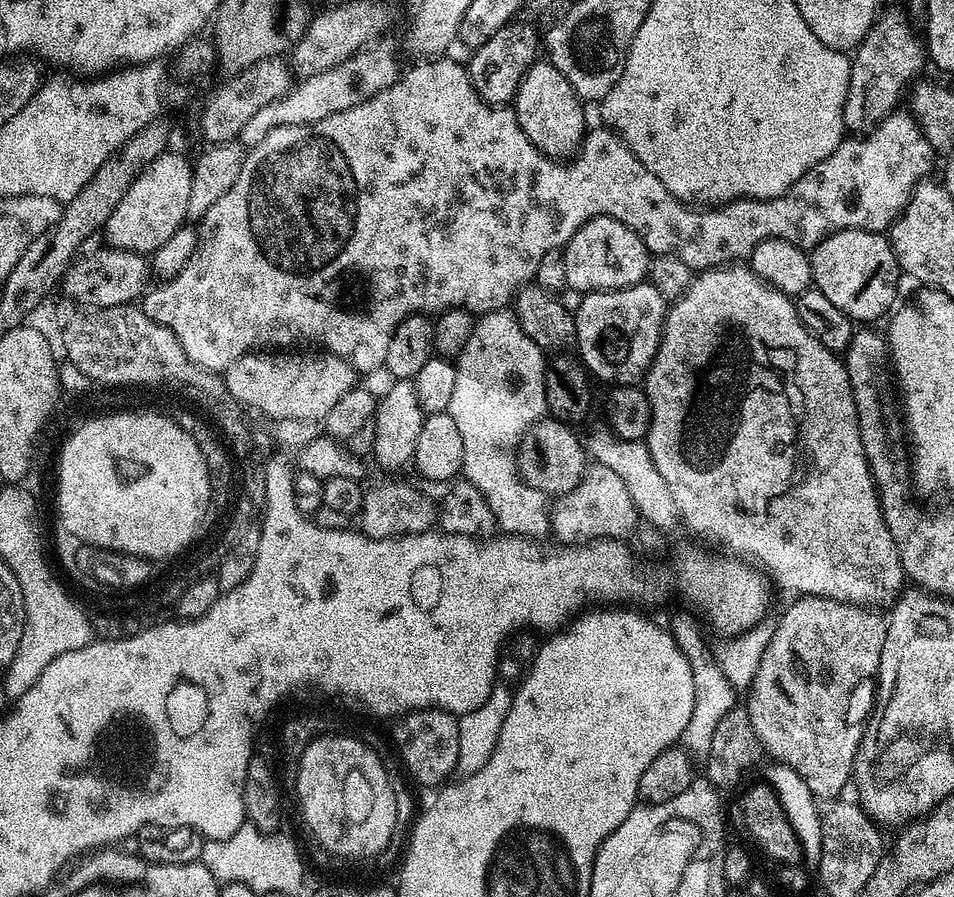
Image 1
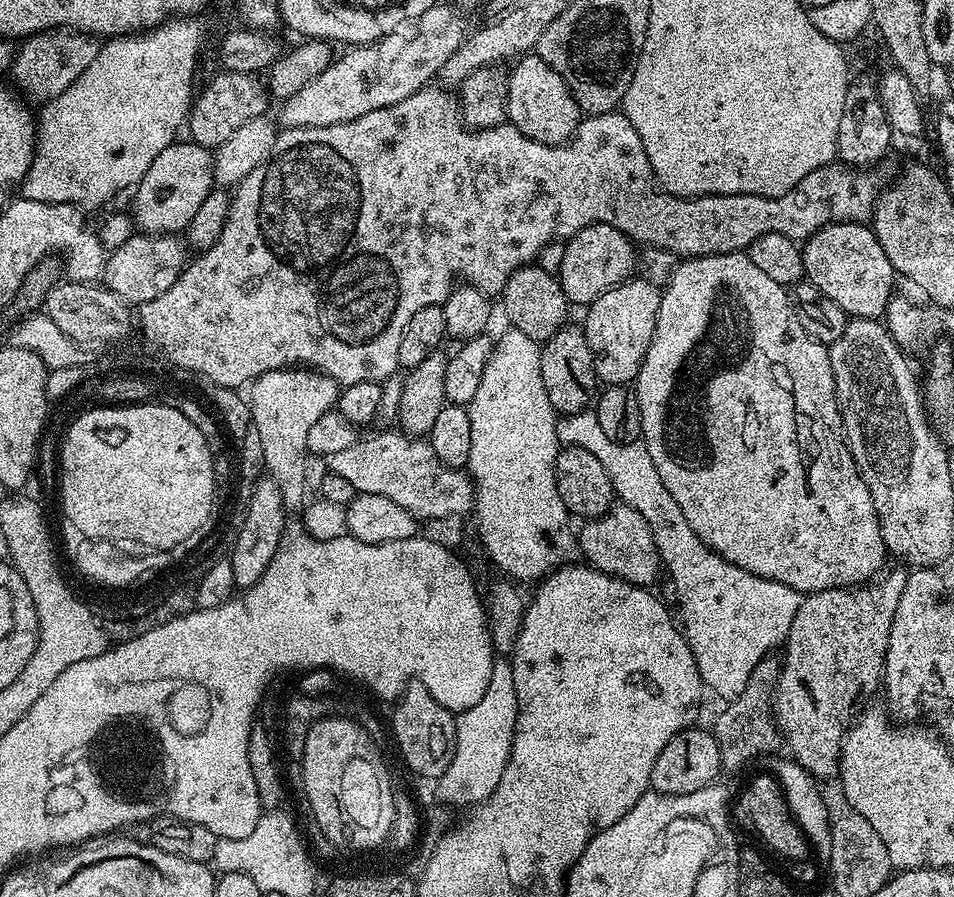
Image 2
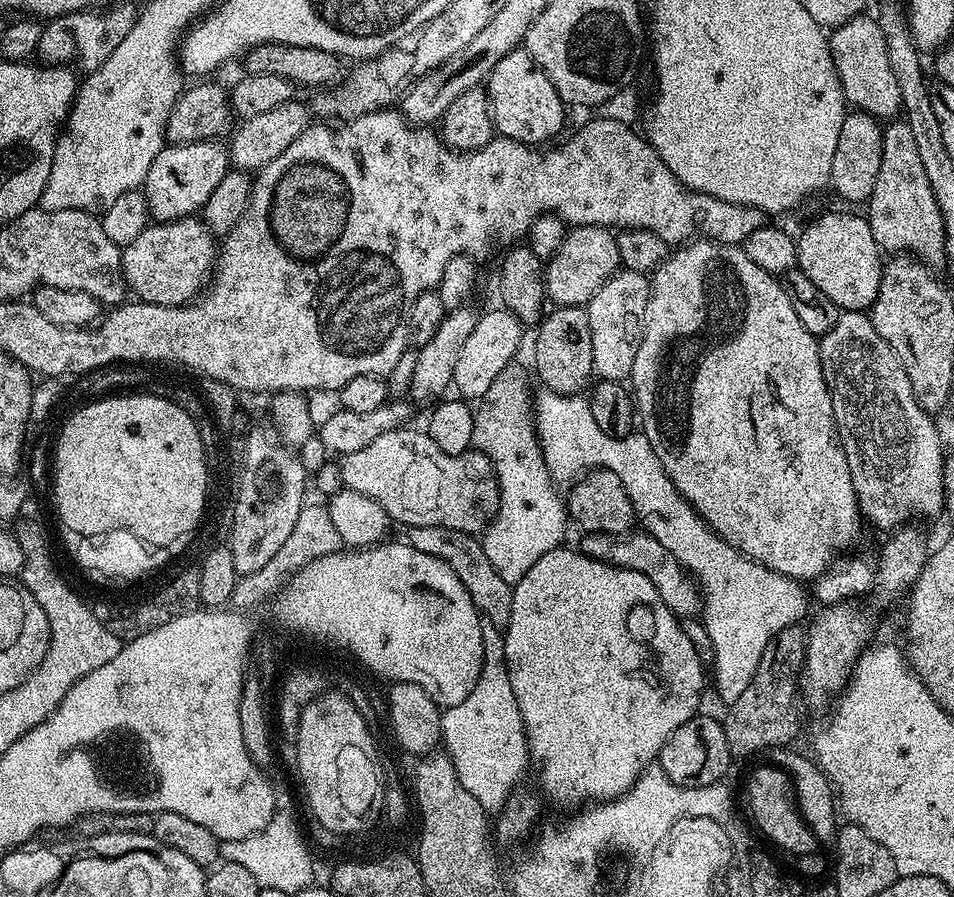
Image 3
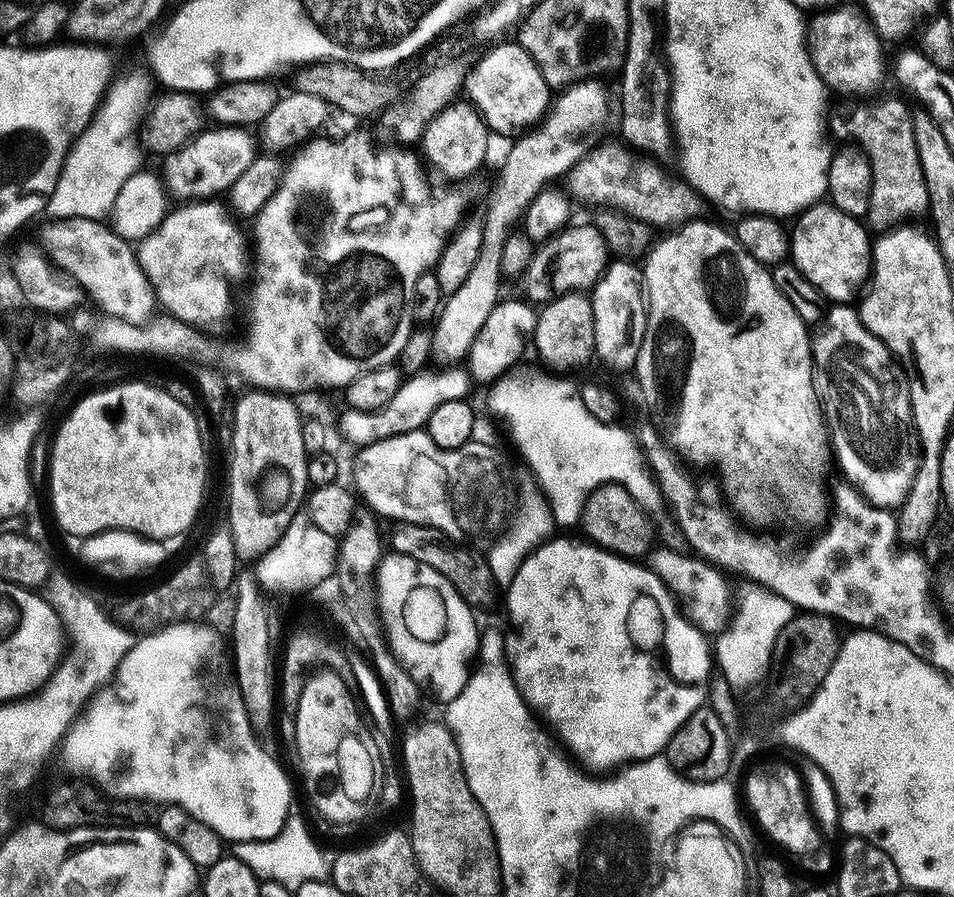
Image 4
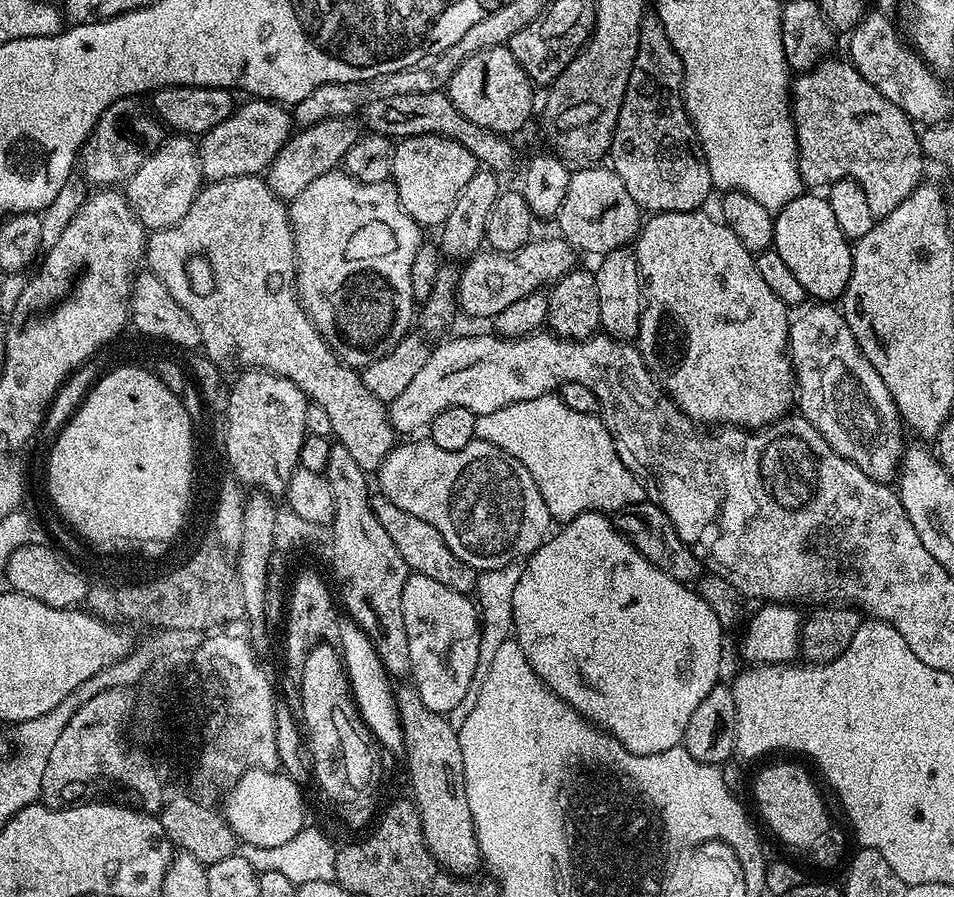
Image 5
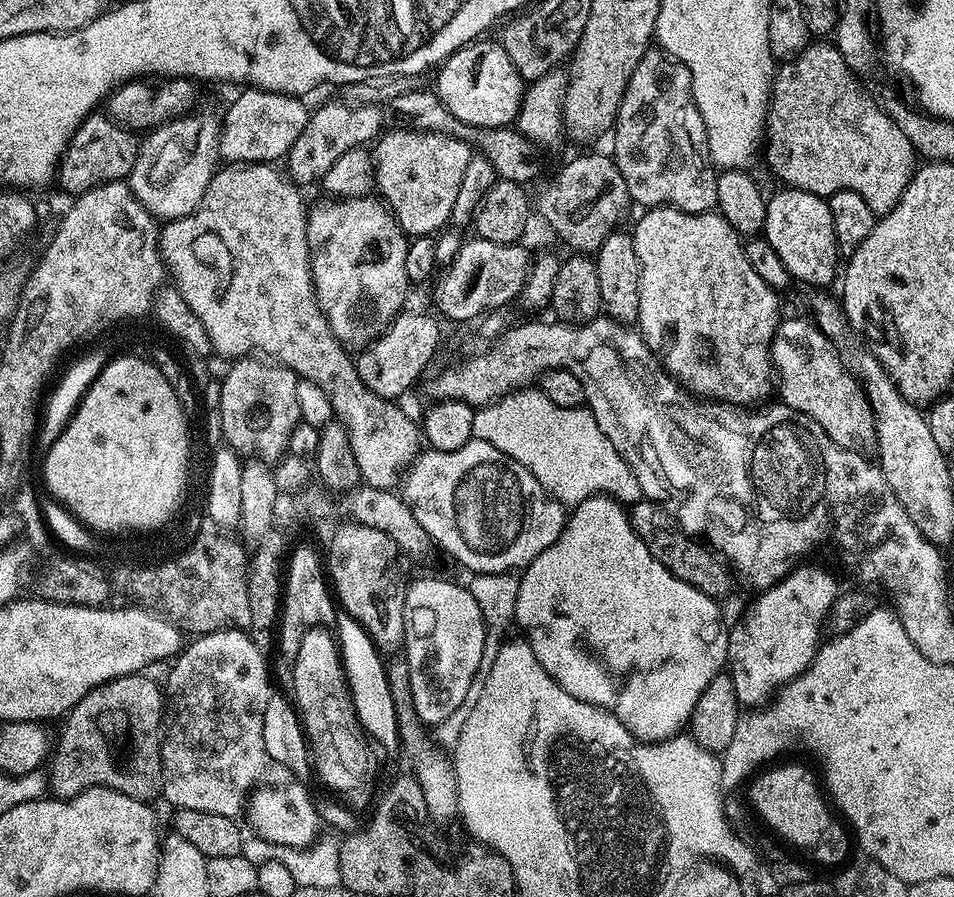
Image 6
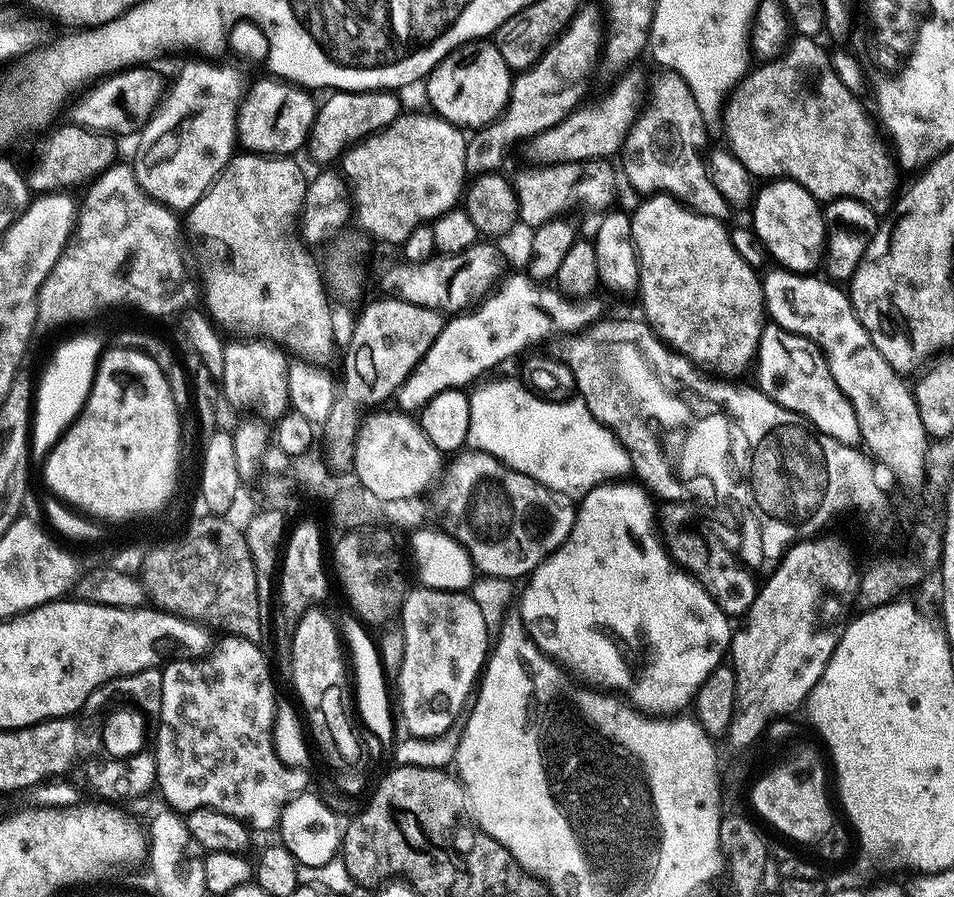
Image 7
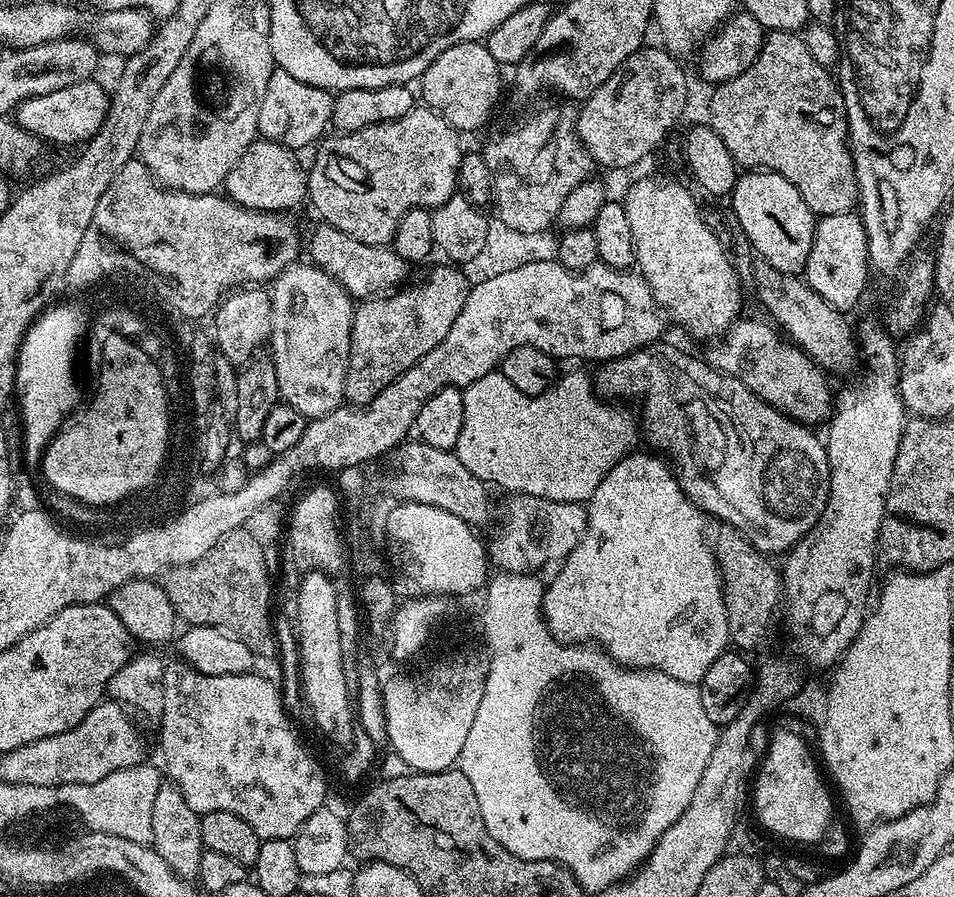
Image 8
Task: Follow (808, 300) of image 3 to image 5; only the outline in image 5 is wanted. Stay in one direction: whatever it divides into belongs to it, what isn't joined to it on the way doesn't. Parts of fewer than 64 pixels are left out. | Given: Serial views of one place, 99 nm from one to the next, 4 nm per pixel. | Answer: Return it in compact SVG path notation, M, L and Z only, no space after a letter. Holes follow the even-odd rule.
M728 190L721 196L724 197L720 200L719 219L731 230L734 238L738 238L738 242L742 242L742 246L746 246L748 252L755 254L756 269L758 274L762 274L762 282L766 282L766 286L770 286L772 293L788 305L789 309L799 309L809 299L809 294L802 286L802 282L798 282L797 276L791 272L790 266L786 266L786 262L782 262L780 255L775 250L769 250L773 247L772 239L774 238L773 213L768 212L766 206L762 206L762 202L750 198L750 194L745 192Z

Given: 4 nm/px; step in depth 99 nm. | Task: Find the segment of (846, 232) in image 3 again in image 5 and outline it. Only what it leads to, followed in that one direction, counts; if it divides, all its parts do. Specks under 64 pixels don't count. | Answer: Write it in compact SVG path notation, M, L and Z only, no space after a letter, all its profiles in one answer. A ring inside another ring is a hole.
M820 194L795 196L774 216L774 250L790 266L791 272L802 282L809 297L820 302L836 302L841 299L852 273L853 245L842 234L830 210L827 199Z

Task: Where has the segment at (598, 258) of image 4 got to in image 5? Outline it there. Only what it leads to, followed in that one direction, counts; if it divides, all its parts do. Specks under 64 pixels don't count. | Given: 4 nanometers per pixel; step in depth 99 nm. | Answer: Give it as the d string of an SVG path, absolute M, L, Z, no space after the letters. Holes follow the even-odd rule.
M563 238L556 240L533 239L517 252L481 250L460 268L460 281L456 290L458 308L468 316L495 318L510 302L526 298L532 292L547 289L571 272L578 264L578 253Z

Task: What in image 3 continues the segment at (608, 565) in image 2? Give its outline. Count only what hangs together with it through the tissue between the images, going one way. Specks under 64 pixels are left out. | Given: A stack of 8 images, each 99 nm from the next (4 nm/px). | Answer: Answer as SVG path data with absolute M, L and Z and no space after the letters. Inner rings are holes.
M643 530L620 532L617 536L609 532L584 532L581 537L578 548L584 555L601 560L604 564L612 564L616 568L634 570L638 574L650 578L650 582L654 582L662 602L676 617L699 617L701 615L702 597L695 579L689 576L687 570L680 565L678 558L674 558L674 554L670 554L670 550L666 550L666 546L662 546L662 542L658 542L658 538L654 538Z

